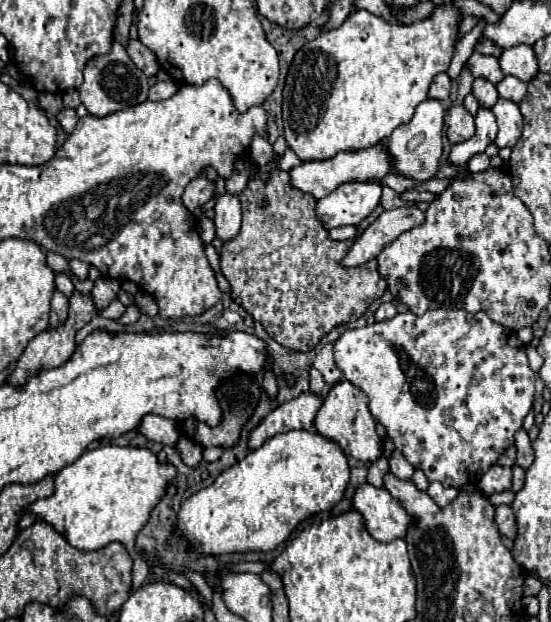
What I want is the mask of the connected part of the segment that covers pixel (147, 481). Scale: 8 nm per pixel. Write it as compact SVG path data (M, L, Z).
M100 445L98 449L84 451L74 463L60 469L54 477L54 495L40 499L28 507L36 517L48 521L58 533L66 535L68 543L82 551L102 549L108 543L122 543L133 559L132 589L130 595L139 589L150 575L150 570L135 552L138 531L148 523L152 509L158 505L160 497L166 495L166 487L176 481L176 467L172 463L160 463L158 455L146 447L118 447L118 445Z

